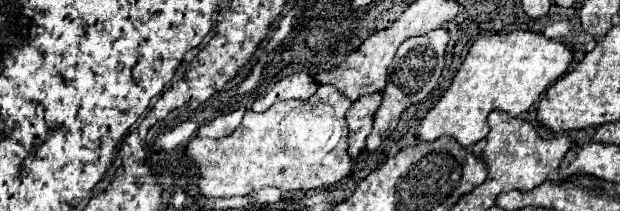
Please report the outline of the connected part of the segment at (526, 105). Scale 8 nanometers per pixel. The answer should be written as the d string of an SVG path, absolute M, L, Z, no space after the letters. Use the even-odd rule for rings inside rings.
M516 30L504 36L480 36L468 50L444 96L420 120L416 136L422 142L432 142L446 134L460 146L470 148L488 134L486 118L492 110L506 112L512 118L530 110L540 94L566 72L570 62L572 50L542 34Z

